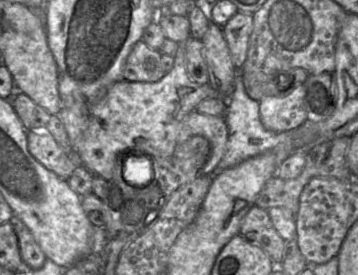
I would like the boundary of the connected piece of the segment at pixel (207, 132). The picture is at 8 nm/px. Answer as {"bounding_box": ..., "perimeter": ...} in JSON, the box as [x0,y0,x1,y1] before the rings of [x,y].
{"bounding_box":[177,111,228,176],"perimeter":[[[197,111],[189,113],[179,126],[177,144],[193,136],[203,136],[210,142],[210,154],[201,173],[208,176],[215,175],[216,168],[226,152],[228,141],[228,127],[224,118]]]}

